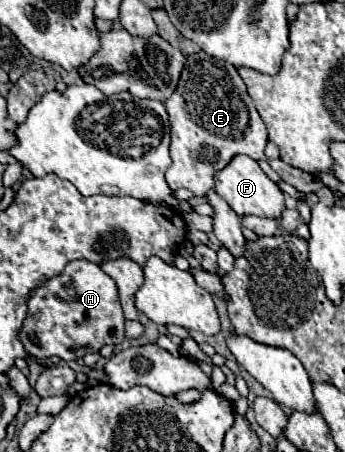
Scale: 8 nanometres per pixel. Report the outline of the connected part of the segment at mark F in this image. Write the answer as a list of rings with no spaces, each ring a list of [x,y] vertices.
[[[235,156],[221,172],[215,174],[215,192],[231,206],[231,210],[239,216],[263,216],[263,218],[281,218],[285,204],[283,192],[275,182],[267,178],[267,174],[259,168],[255,160],[249,156]]]

